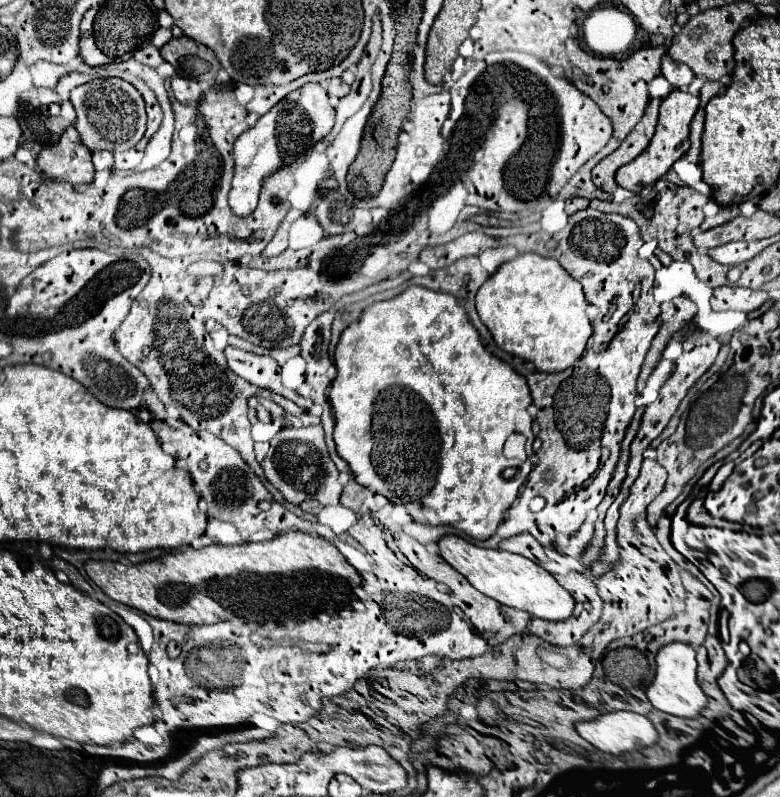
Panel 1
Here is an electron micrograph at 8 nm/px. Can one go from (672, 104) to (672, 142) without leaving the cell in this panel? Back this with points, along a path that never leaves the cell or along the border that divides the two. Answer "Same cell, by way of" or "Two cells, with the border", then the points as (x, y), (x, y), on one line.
Same cell, by way of (673, 123)

